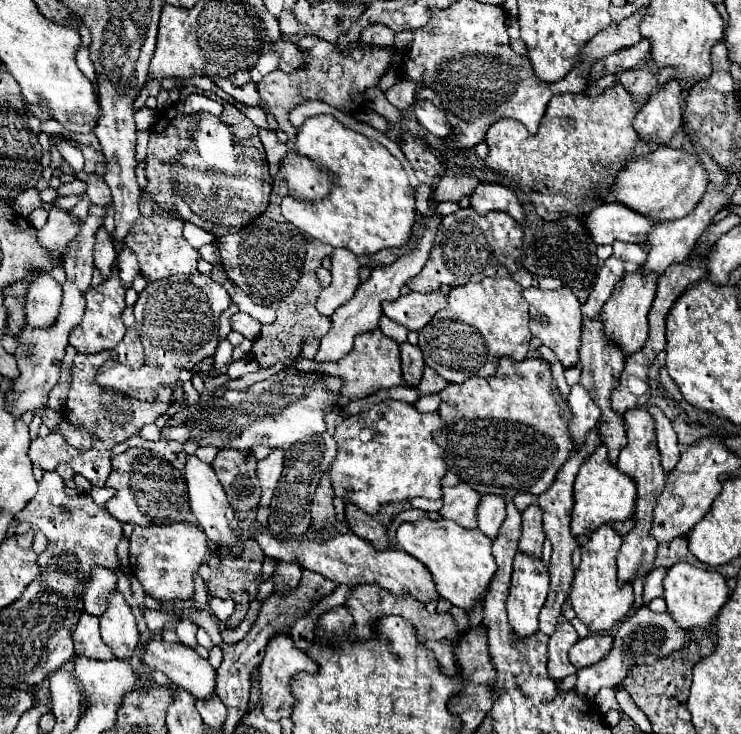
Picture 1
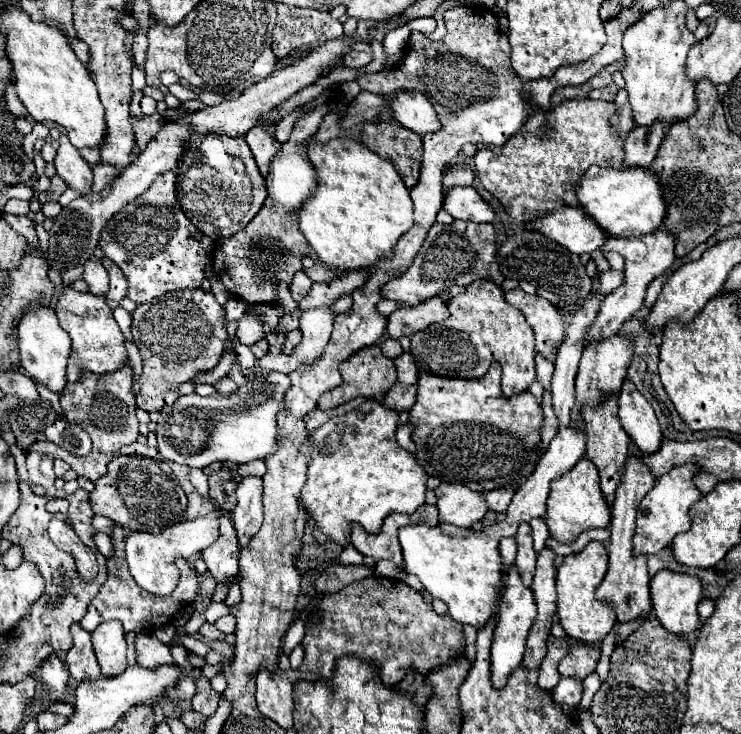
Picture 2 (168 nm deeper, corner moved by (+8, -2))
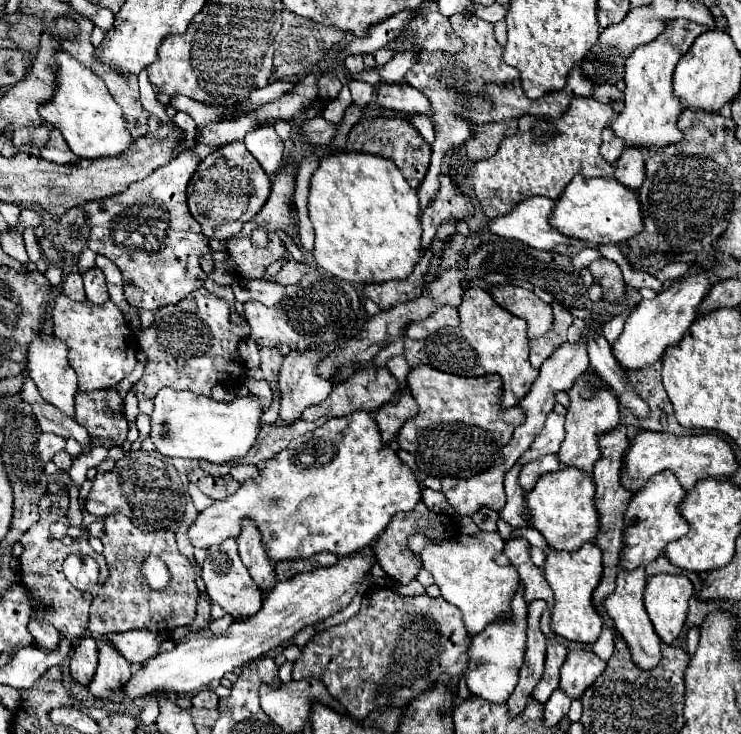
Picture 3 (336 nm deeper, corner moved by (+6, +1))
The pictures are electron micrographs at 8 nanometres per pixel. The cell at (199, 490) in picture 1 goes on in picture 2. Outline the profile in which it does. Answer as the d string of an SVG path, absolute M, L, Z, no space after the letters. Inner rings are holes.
M222 516L218 540L202 552L208 572L216 580L216 584L226 584L230 578L238 576L238 554L240 546L232 520L230 516Z

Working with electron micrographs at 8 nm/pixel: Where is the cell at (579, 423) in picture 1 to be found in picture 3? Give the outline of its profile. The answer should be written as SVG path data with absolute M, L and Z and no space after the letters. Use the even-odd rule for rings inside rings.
M478 531L476 535L458 535L450 541L430 541L422 533L408 537L408 547L420 557L422 567L432 573L442 597L462 611L464 625L470 635L480 633L488 623L510 611L510 599L518 589L518 571L512 563L500 567L494 555L504 551L504 539L498 531Z

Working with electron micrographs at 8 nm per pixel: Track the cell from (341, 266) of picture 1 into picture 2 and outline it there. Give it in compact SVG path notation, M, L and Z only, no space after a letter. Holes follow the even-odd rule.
M320 306L316 310L304 312L300 318L302 342L298 346L294 346L294 352L288 356L266 354L264 358L256 360L256 364L260 368L278 370L282 374L294 372L296 368L300 368L300 364L314 364L322 356L324 346L328 344L328 336L332 332L332 322L334 322L334 316L328 306Z

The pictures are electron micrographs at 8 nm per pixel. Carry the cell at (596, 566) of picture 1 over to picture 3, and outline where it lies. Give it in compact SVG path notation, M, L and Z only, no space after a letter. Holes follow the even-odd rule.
M588 541L578 551L556 551L546 553L544 577L554 591L554 611L552 611L552 631L564 639L594 643L602 631L602 617L594 607L592 593L602 579L602 551L596 543Z

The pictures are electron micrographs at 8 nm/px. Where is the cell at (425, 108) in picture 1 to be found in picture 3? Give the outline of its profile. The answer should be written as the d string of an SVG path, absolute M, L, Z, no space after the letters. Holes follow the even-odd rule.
M406 83L378 85L376 103L398 115L408 115L408 117L430 115L430 99L422 91L418 91Z

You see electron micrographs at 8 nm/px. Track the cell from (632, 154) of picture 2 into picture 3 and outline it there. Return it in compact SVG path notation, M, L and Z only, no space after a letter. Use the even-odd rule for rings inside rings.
M642 147L624 149L620 159L616 161L614 177L630 189L640 189L644 181L644 155L646 155L646 149Z

